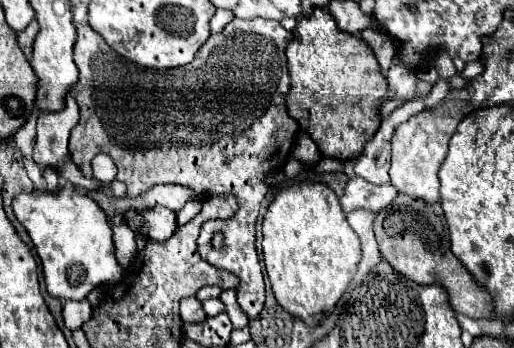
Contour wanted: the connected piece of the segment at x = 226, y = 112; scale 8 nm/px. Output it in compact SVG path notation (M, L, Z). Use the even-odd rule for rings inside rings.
M234 19L220 33L208 37L192 63L168 71L156 71L140 67L114 53L90 25L78 25L76 29L78 39L74 45L74 63L80 71L80 79L72 89L76 89L74 99L80 103L80 121L70 133L72 161L84 177L94 179L90 165L92 159L98 153L110 155L118 167L116 181L126 185L126 197L138 197L154 185L182 185L206 199L232 193L238 201L238 211L230 219L210 219L202 225L198 253L214 267L226 269L240 279L236 301L248 319L254 321L264 307L264 279L254 245L254 225L260 213L260 203L274 191L274 187L266 183L266 177L284 165L288 155L286 147L292 147L294 137L298 135L298 123L286 113L284 105L286 93L290 91L286 47L294 35L278 21ZM216 231L222 231L226 237L224 249L220 251L210 247L210 237Z

